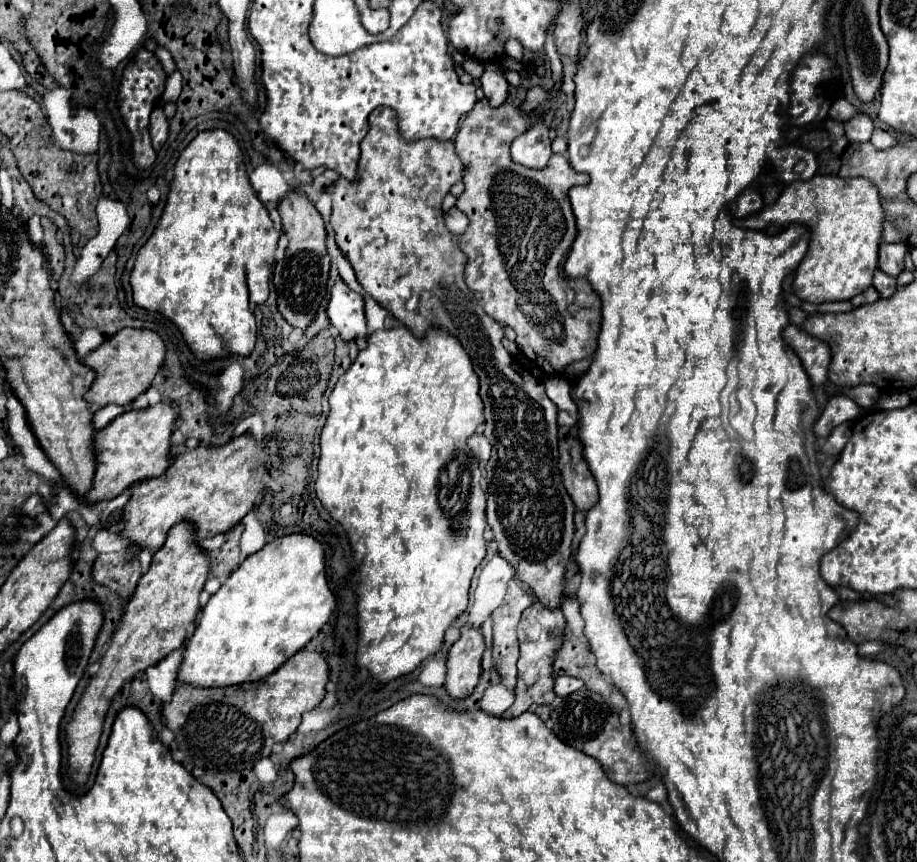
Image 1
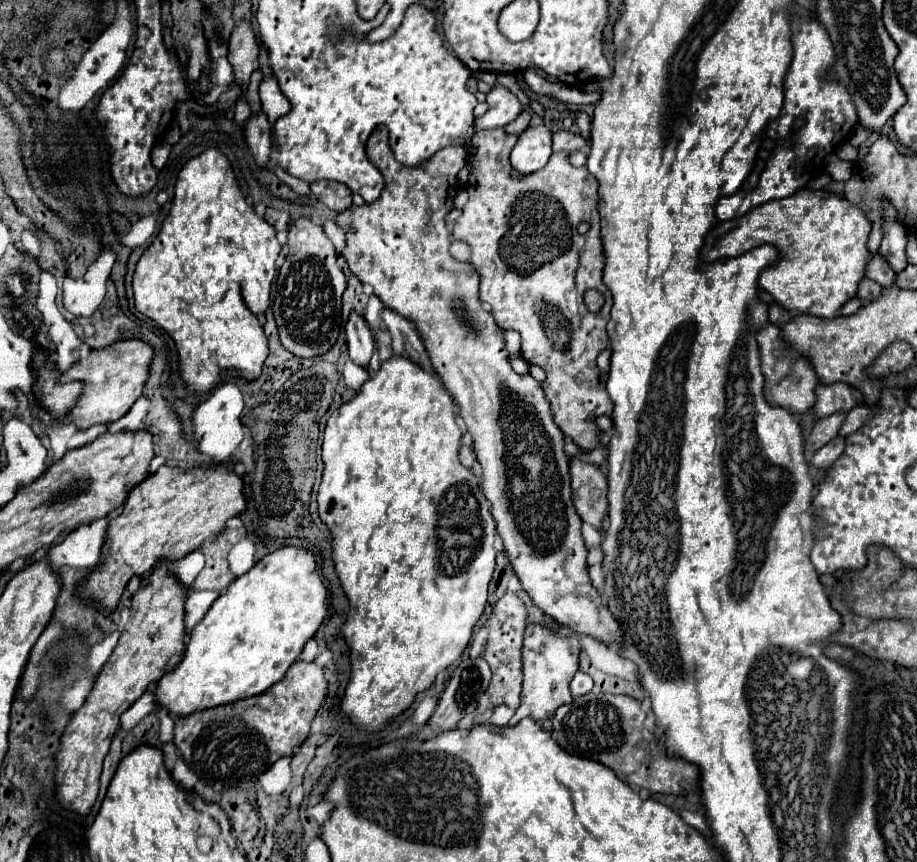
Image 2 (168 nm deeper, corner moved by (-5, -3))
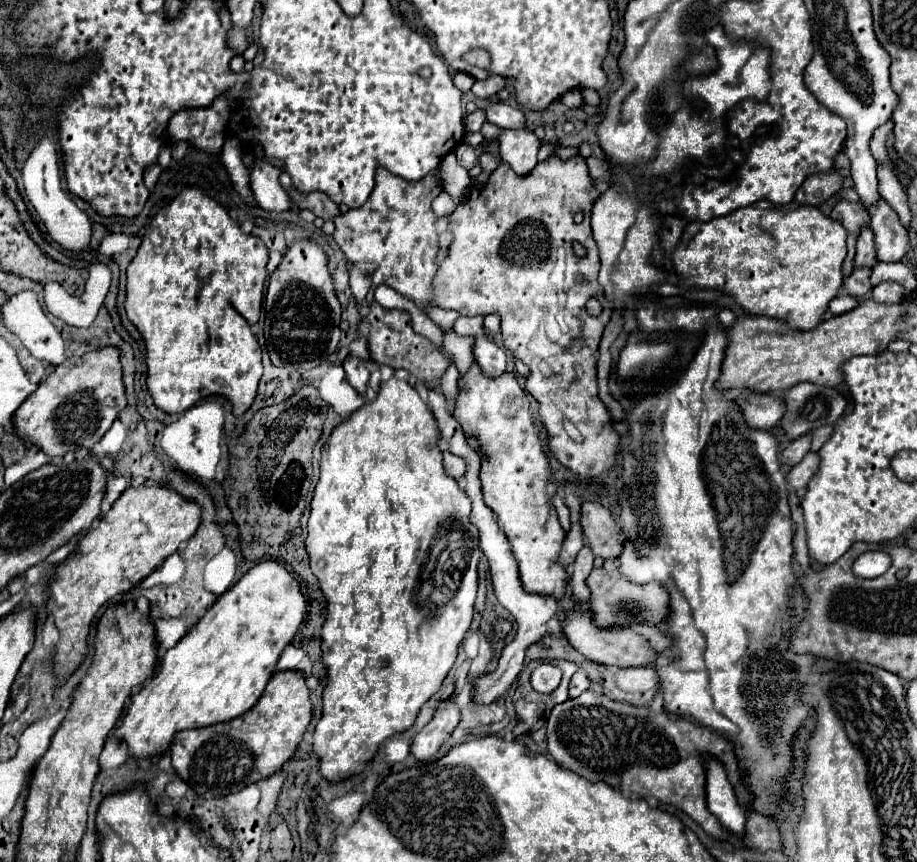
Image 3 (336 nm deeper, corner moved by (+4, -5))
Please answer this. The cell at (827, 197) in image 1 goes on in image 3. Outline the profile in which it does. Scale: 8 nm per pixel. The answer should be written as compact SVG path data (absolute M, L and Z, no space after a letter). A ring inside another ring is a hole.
M761 200L727 216L713 218L711 222L687 224L671 258L685 284L725 290L749 314L771 316L785 320L793 328L813 330L823 320L829 302L839 294L843 284L843 260L847 254L845 242L847 230L841 226L841 222L831 220L819 208L797 202L777 206Z

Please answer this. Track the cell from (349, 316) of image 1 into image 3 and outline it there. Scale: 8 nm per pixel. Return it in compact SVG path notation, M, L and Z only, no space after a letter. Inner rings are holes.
M349 354L349 356L343 360L343 368L345 368L347 380L351 382L351 386L353 386L359 394L363 394L363 392L365 392L365 386L367 386L367 380L369 380L367 362L361 360L361 358L355 356L355 354Z

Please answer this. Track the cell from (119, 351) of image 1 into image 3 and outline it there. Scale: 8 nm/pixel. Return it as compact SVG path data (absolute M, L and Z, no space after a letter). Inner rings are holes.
M99 348L93 352L87 352L79 358L67 358L63 364L55 368L53 374L49 374L39 388L17 408L13 416L13 426L17 434L25 440L29 438L35 446L45 450L51 458L63 458L67 452L73 452L75 448L91 450L95 442L103 438L103 434L111 428L113 420L119 416L119 412L127 406L125 386L123 386L123 370L119 360L119 348Z

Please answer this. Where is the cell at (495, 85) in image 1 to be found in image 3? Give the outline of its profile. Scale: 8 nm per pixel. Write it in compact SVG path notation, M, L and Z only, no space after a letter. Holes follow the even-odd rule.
M489 102L485 108L487 122L499 126L499 128L521 128L525 126L525 116L521 110L515 110L513 106L505 102Z

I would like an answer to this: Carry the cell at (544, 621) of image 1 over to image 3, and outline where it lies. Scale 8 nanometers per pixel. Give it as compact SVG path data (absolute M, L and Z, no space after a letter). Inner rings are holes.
M535 660L531 664L531 670L541 666L541 664L553 664L553 666L561 668L563 680L561 680L561 684L559 684L559 688L555 692L539 694L539 692L535 692L531 688L531 682L529 682L527 674L525 676L521 674L517 678L517 690L513 694L513 706L515 706L513 734L515 736L535 732L537 728L541 728L547 722L547 716L549 716L551 708L569 698L569 694L567 694L569 678L579 670L579 666L575 662L569 662L569 660Z

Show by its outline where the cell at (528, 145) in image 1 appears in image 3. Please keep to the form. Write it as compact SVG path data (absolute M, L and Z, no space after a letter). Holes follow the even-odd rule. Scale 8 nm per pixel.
M527 128L503 130L503 134L499 136L501 158L519 176L529 174L537 166L539 146L541 146L541 140L535 136L535 132Z

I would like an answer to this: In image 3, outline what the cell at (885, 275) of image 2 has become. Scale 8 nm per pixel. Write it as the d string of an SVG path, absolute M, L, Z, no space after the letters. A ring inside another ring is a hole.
M863 228L863 234L857 240L857 254L855 254L855 266L871 268L877 264L875 256L875 234L871 228Z

